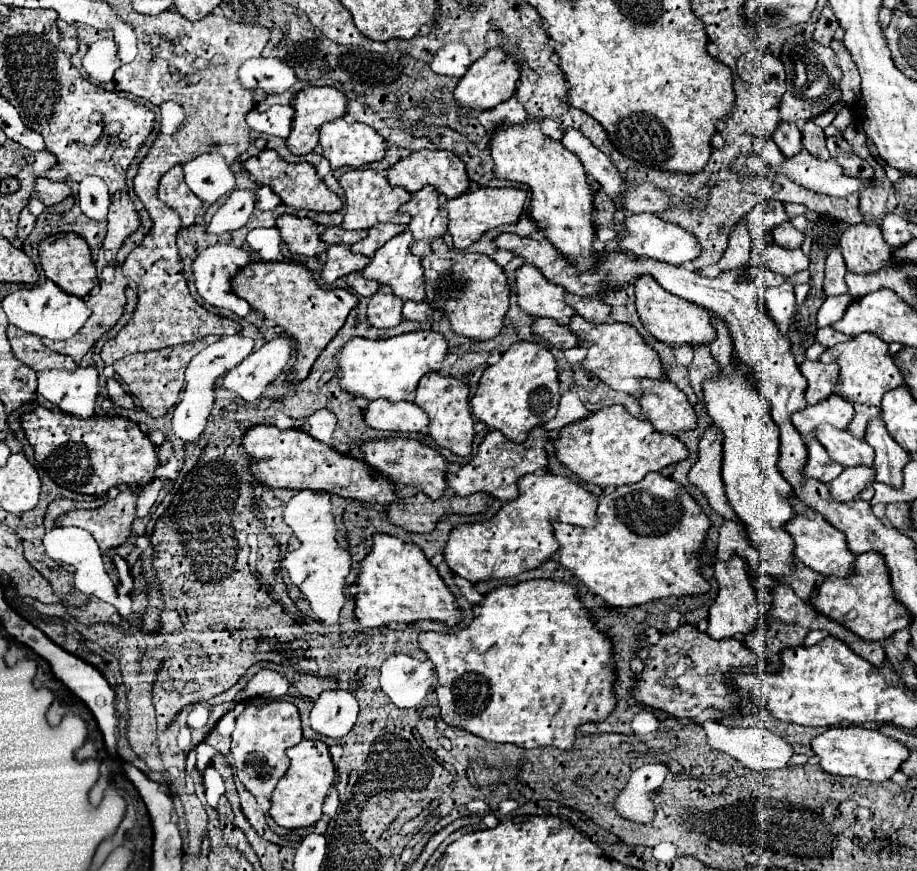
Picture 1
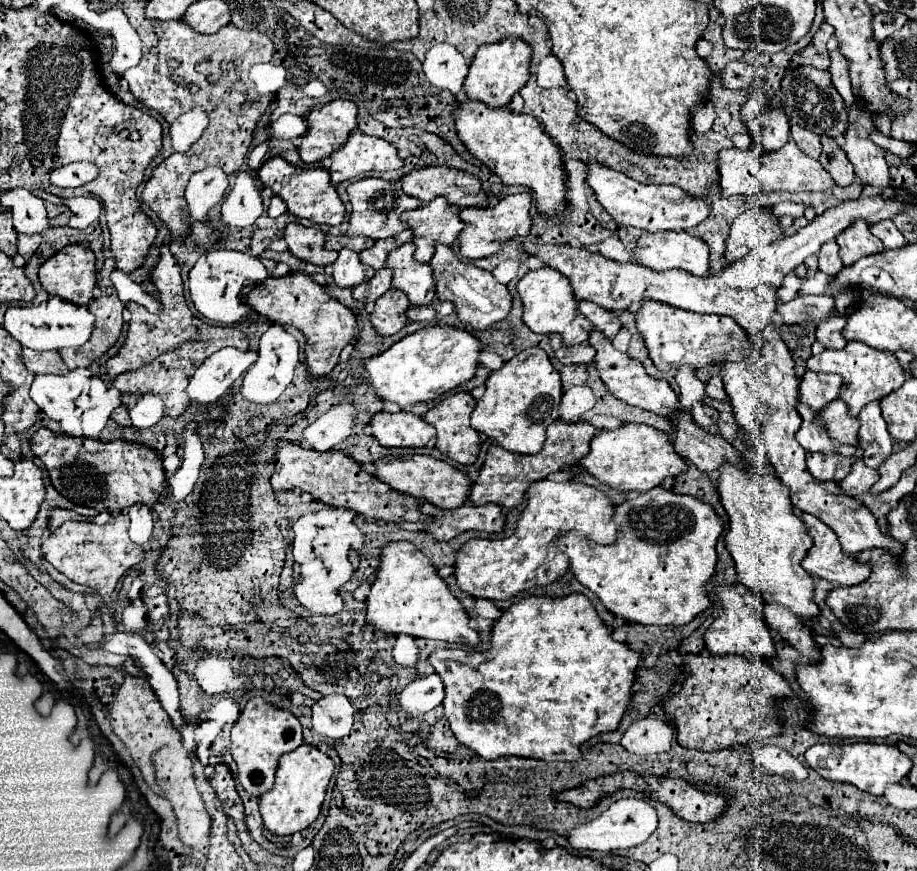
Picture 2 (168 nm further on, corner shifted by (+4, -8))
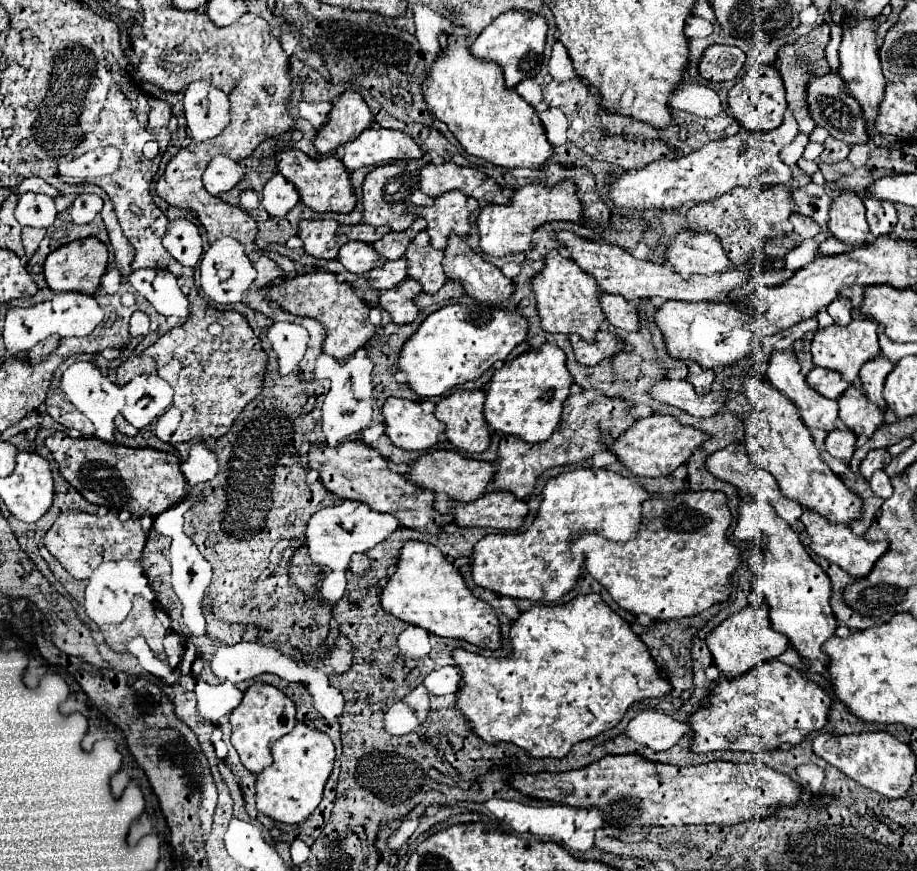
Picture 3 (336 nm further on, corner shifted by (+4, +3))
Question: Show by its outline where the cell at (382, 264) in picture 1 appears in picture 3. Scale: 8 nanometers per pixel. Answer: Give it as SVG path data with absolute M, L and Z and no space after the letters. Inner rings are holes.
M425 231L417 233L417 237L411 241L405 259L409 261L409 271L407 271L409 277L417 279L423 285L425 293L437 293L447 281L441 267L443 251L431 247Z

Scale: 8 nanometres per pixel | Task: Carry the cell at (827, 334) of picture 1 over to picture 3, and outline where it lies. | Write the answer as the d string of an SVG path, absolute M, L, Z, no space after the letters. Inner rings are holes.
M845 297L833 301L833 303L827 307L829 315L835 319L837 325L847 325L847 323L849 323L849 309L851 309L851 301L845 299Z

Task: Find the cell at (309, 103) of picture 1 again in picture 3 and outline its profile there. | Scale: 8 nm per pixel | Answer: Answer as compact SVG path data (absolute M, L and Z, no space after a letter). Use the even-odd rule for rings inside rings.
M345 91L339 101L333 103L329 123L319 129L315 147L319 153L333 153L339 145L345 145L359 137L375 123L375 117L363 97L357 91Z

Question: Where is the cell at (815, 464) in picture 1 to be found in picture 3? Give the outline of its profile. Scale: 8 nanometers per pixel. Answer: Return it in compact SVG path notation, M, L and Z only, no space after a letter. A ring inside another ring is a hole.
M835 429L827 435L825 449L835 459L849 463L853 457L853 451L855 451L855 441L857 441L857 437L855 437L855 433L851 433L851 429Z

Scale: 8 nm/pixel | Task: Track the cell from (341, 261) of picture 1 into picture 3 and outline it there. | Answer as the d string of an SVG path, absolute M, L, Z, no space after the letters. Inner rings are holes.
M349 241L341 247L339 251L339 261L349 273L363 275L369 273L371 269L383 265L387 259L383 259L371 243L359 243L359 241Z

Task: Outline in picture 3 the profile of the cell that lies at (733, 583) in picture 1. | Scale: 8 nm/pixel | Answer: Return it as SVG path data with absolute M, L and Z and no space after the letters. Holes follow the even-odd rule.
M747 607L731 615L729 619L725 619L717 629L713 629L713 633L707 637L707 647L721 675L727 679L735 679L737 675L747 673L749 669L753 669L763 661L777 659L789 647L789 639L783 637L783 633L777 633L775 629L771 629L769 613L765 609Z

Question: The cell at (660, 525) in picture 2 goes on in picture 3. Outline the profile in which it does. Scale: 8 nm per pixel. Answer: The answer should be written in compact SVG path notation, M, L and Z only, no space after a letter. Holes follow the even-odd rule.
M719 491L655 495L643 503L643 515L645 521L637 539L631 543L613 543L599 535L579 537L579 545L585 553L585 569L611 593L611 597L635 615L645 613L661 621L693 617L717 603L725 603L731 595L731 575L741 565L739 549L727 539L727 529L733 521L727 497Z

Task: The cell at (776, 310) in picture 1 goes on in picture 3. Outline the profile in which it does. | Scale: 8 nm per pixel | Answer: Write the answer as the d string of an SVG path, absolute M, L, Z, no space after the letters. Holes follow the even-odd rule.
M803 239L795 249L791 249L791 253L787 253L787 269L801 269L803 265L807 265L809 261L813 261L817 257L819 251L819 243L815 239Z

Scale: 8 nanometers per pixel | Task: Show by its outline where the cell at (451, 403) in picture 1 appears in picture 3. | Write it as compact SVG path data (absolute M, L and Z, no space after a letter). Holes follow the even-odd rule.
M457 389L437 403L435 415L445 423L449 441L463 453L483 453L489 447L491 431L483 417L483 391Z

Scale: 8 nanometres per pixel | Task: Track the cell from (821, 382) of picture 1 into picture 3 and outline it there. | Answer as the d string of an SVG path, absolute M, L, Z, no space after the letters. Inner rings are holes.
M815 367L809 375L807 375L807 383L817 389L821 395L829 397L829 399L837 399L843 395L843 391L849 387L847 381L841 379L839 373L823 369L823 367Z

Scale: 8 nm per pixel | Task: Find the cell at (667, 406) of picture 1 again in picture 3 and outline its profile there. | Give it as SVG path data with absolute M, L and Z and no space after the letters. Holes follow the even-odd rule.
M729 445L727 449L721 449L721 451L713 453L713 455L709 455L709 459L707 459L707 471L709 471L713 477L717 477L717 479L735 485L735 487L741 489L745 495L751 495L753 499L771 503L773 509L775 509L775 513L777 513L781 519L785 519L795 531L803 531L803 525L797 523L799 517L801 517L801 513L803 513L801 505L795 503L795 501L791 501L791 499L787 499L787 497L783 497L781 491L779 491L779 485L777 485L775 477L773 477L769 471L765 471L763 467L755 467L753 461L749 459L747 451L741 453L737 445Z

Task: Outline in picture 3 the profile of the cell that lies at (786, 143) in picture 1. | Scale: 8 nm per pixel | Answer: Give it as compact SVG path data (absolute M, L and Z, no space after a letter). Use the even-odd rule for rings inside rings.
M755 65L747 71L747 75L743 75L735 87L729 91L727 103L733 111L735 121L743 127L743 129L751 129L751 131L771 131L775 127L781 125L783 121L783 113L787 109L787 101L785 101L785 87L783 87L783 79L779 77L777 67L773 65Z

